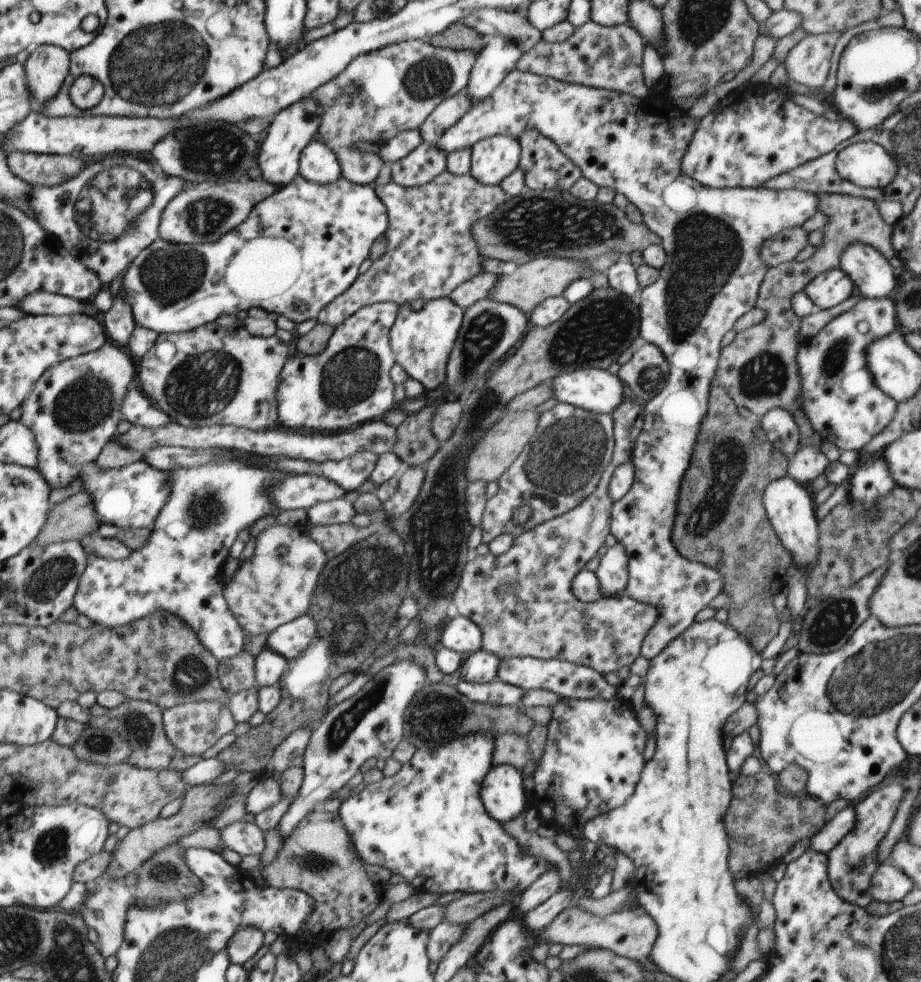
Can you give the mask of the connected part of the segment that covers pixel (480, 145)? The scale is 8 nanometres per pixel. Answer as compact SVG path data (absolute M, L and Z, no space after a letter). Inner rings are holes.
M508 135L483 138L471 146L472 178L485 185L499 185L519 168L519 140Z

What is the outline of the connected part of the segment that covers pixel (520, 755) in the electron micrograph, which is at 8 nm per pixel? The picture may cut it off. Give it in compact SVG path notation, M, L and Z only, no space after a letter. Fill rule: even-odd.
M506 732L495 737L493 766L510 764L522 773L524 766L532 759L527 737L514 732Z

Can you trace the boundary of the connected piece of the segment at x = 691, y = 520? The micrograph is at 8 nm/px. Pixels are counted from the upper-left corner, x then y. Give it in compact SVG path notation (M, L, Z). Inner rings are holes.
M714 382L710 388L708 410L700 426L692 462L684 474L684 480L680 482L672 544L684 558L715 567L723 575L723 591L731 598L728 608L730 616L726 623L732 630L744 635L750 646L760 652L778 634L780 618L772 601L786 585L786 572L793 563L790 552L786 552L776 538L763 501L768 484L788 476L788 458L767 439L758 418L742 417L736 407L728 392Z

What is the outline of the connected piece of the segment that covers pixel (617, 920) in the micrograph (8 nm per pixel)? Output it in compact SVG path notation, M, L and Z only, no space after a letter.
M574 904L566 908L564 912L560 912L546 928L543 928L537 935L537 943L592 946L596 949L609 950L640 963L647 962L656 937L656 923L640 905L632 910L622 910L622 912L614 912L606 917L599 917L591 916L582 906Z

